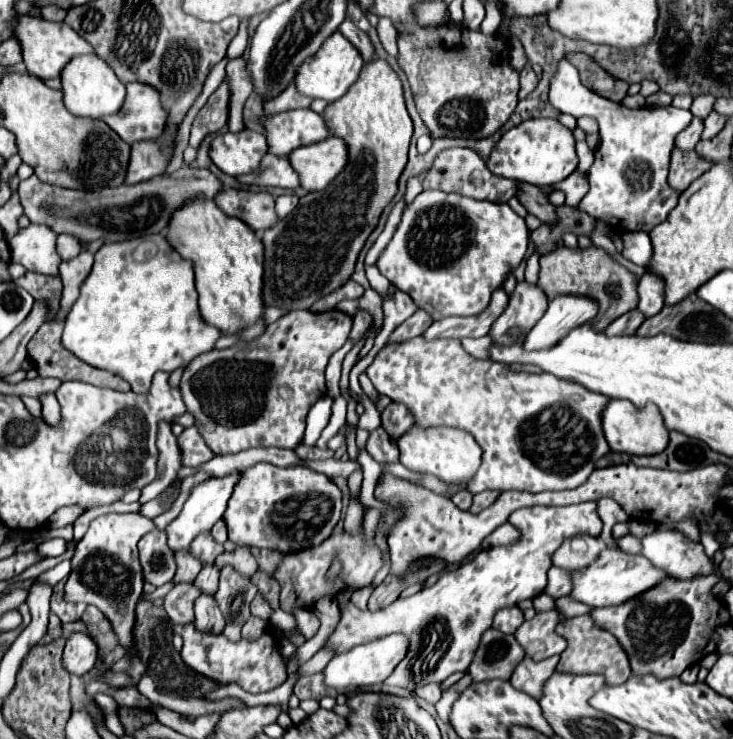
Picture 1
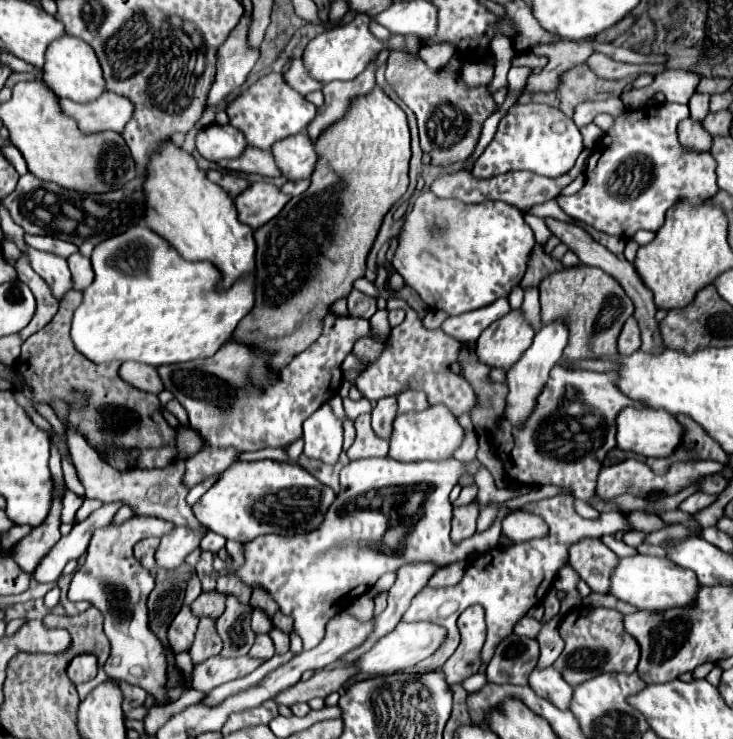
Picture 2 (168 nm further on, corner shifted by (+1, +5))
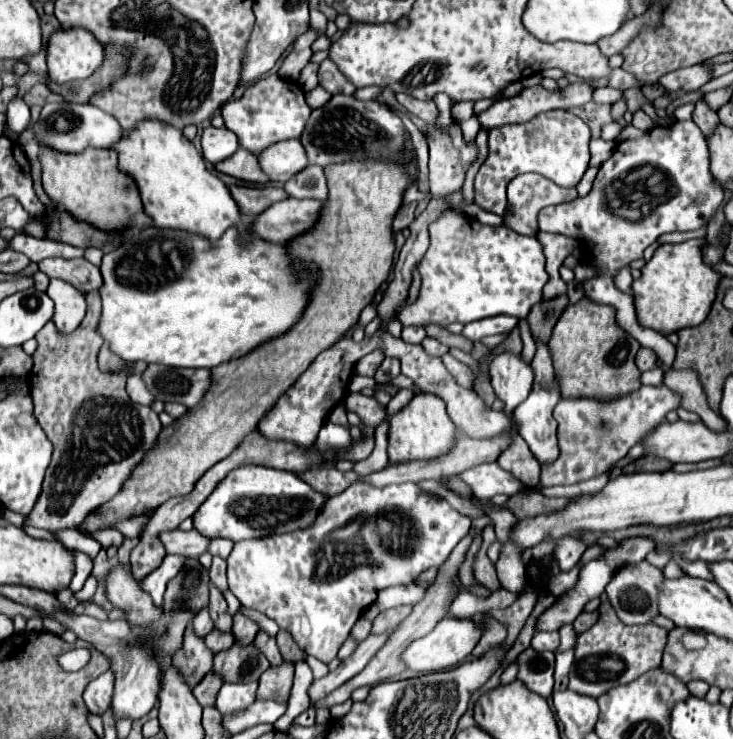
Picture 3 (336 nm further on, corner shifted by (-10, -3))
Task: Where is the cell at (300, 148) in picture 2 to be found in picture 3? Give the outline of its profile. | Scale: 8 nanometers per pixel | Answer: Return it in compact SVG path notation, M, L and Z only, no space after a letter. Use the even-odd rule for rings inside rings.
M299 139L279 141L261 151L259 165L269 181L285 183L287 179L291 179L291 175L299 173L307 165L307 155Z

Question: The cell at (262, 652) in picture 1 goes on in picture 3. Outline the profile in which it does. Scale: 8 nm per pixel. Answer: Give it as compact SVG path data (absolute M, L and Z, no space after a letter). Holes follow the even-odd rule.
M223 683L215 707L221 715L243 711L255 701L255 691L257 683Z

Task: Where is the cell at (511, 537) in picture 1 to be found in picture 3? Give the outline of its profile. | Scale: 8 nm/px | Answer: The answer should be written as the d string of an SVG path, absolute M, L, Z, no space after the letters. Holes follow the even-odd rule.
M563 537L563 539L557 539L553 543L557 545L555 557L557 557L561 571L569 571L573 565L577 565L577 561L581 559L581 555L587 549L587 545L575 537Z

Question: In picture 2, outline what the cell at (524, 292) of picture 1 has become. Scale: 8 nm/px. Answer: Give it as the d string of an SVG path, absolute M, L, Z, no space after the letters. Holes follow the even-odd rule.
M510 309L510 313L506 313L504 317L496 319L476 341L476 355L478 359L488 365L488 367L502 367L508 369L518 357L520 351L524 351L524 347L528 347L528 343L532 343L532 335L534 329L532 325L524 319L524 311L522 309Z

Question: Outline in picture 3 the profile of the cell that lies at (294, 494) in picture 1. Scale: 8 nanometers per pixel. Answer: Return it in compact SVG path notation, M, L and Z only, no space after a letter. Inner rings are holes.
M247 465L233 469L213 493L201 503L193 515L193 527L209 537L225 537L231 541L259 539L279 531L293 531L309 527L325 503L325 495L311 489L295 473Z

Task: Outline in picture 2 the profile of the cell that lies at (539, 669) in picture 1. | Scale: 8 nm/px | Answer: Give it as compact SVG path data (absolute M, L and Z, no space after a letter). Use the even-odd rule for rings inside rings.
M554 667L534 669L528 675L528 685L544 699L552 701L560 709L568 709L572 687L562 679L562 675Z

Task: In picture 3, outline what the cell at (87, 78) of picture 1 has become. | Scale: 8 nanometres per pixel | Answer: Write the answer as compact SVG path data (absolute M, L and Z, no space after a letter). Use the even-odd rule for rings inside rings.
M83 27L57 29L47 41L47 69L55 83L87 79L103 63L103 45Z

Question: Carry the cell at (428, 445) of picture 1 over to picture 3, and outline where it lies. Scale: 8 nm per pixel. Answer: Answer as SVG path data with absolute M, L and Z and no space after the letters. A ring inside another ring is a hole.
M417 393L411 403L389 417L389 439L387 439L389 463L407 463L417 459L433 459L445 455L457 443L457 427L451 423L443 399L433 393Z

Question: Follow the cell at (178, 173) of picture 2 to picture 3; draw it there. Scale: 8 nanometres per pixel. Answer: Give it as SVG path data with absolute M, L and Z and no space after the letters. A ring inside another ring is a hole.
M143 119L133 129L123 131L123 137L111 149L119 155L119 171L135 179L143 209L157 227L195 231L207 239L219 239L231 225L243 231L241 213L229 189L207 169L201 153L177 127L157 119Z

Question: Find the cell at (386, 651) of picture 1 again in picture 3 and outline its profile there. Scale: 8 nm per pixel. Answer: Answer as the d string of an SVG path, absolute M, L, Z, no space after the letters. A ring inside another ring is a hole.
M445 617L441 619L435 629L419 639L415 639L415 643L411 643L407 647L407 651L403 653L403 661L407 663L407 667L419 675L425 673L435 673L435 671L443 671L443 669L451 669L455 665L459 665L461 661L465 661L471 651L475 649L475 645L479 643L483 631L479 629L479 625L471 623L471 619L453 619L453 617Z

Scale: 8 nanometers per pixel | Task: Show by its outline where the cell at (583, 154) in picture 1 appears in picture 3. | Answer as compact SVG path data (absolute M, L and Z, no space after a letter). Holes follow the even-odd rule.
M525 173L509 183L509 213L505 225L521 235L537 235L537 213L547 205L569 203L577 199L577 189L559 187L541 175Z

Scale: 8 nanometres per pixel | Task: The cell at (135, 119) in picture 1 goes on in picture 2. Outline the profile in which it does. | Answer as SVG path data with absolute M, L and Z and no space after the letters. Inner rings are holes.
M104 93L96 103L72 103L68 99L60 99L64 111L72 115L78 123L78 127L84 133L94 133L94 131L124 131L124 125L132 119L134 113L134 103L116 93Z

